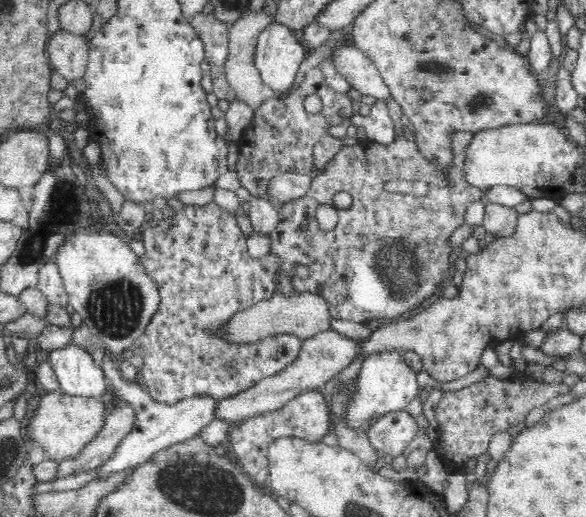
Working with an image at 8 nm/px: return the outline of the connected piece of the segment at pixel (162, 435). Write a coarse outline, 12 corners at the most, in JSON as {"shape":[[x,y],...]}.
{"shape":[[101,366],[120,401],[137,411],[99,475],[144,462],[189,441],[217,418],[220,400],[195,395],[175,404],[153,401]]}

